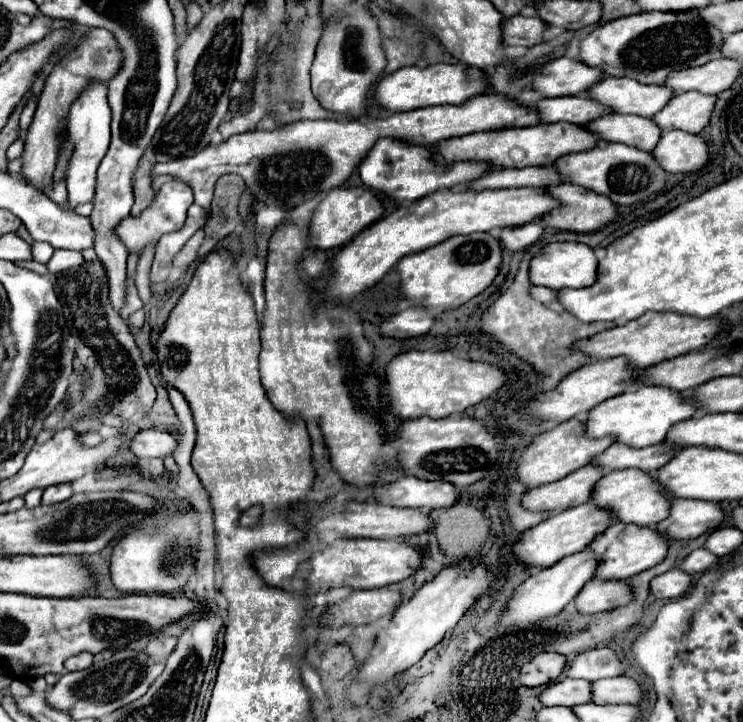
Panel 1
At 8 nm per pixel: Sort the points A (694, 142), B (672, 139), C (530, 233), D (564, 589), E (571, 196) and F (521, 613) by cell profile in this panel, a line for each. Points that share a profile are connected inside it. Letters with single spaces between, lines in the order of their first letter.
A B
C
D F
E

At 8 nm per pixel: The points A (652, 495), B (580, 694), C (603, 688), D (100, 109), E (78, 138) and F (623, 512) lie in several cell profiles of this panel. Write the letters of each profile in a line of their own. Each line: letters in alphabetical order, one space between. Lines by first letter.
A F
B
C
D E

